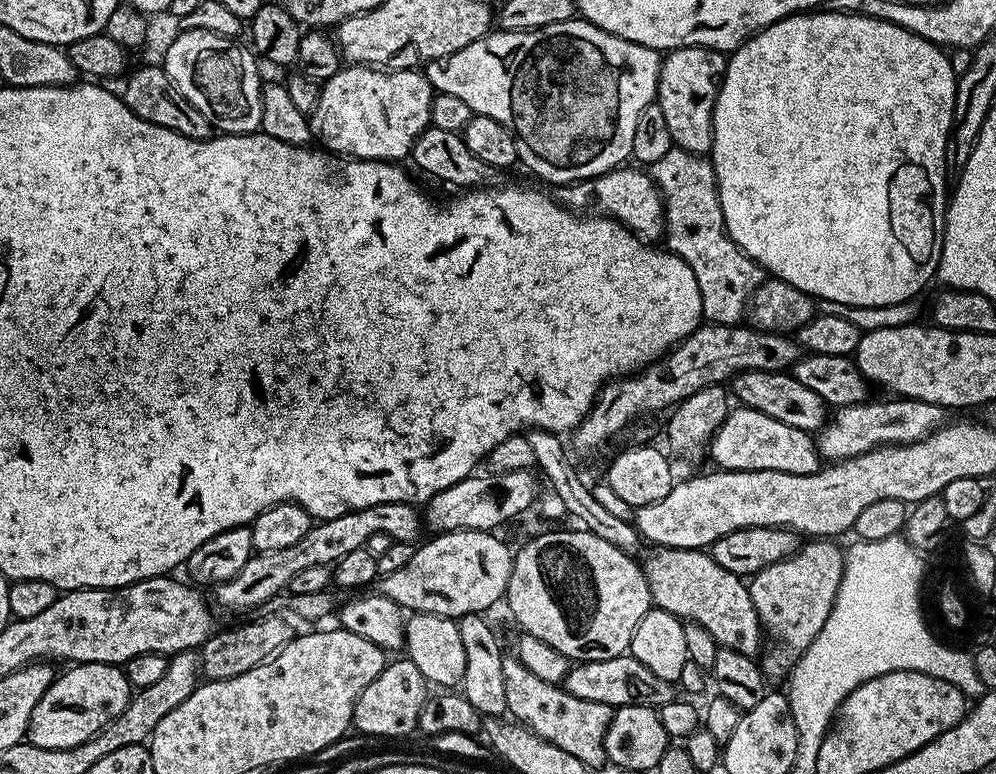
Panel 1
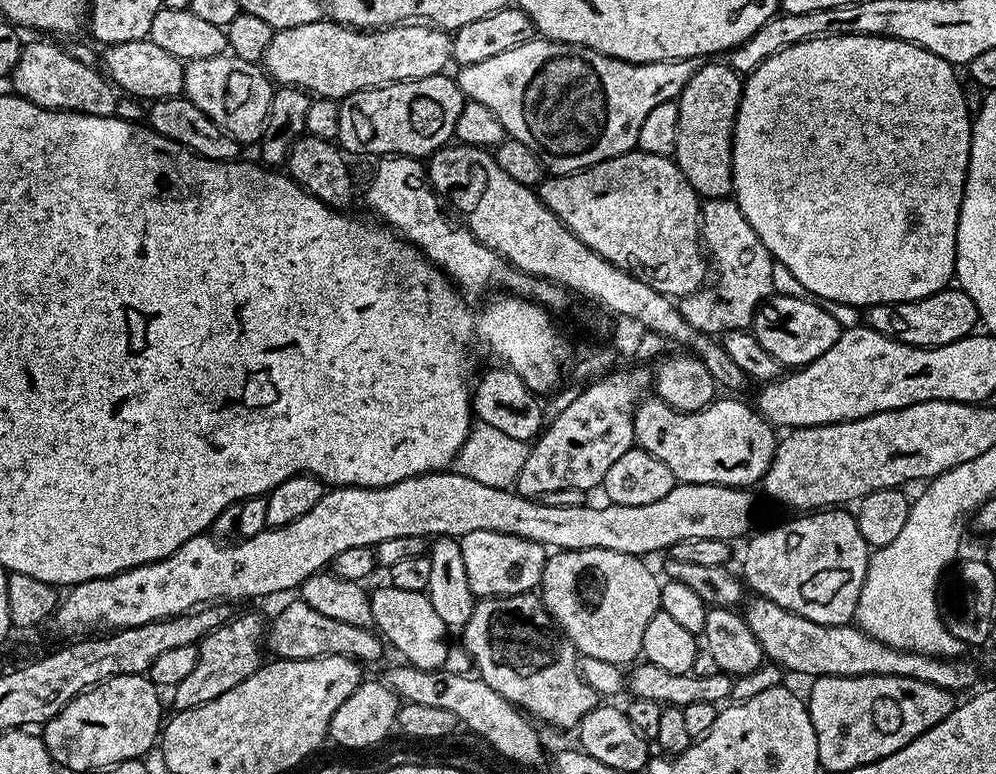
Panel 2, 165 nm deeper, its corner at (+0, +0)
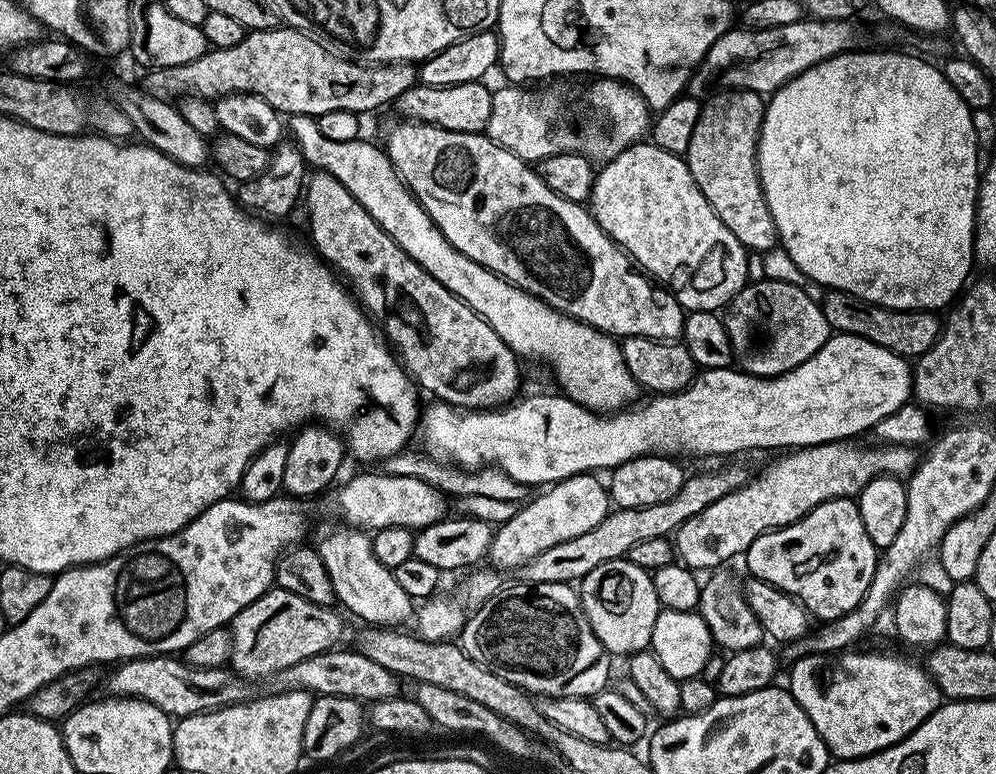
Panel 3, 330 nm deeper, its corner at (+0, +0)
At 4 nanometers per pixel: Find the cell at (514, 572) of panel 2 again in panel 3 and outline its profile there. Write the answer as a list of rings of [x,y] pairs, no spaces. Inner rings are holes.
[[[596,474],[571,476],[545,487],[541,496],[533,495],[527,502],[521,503],[514,518],[499,525],[492,533],[487,554],[491,567],[518,570],[530,562],[530,558],[542,554],[542,550],[550,550],[550,546],[558,546],[558,542],[570,542],[570,538],[578,538],[578,534],[594,530],[594,526],[598,526],[598,522],[602,522],[610,511],[605,481],[598,477]]]

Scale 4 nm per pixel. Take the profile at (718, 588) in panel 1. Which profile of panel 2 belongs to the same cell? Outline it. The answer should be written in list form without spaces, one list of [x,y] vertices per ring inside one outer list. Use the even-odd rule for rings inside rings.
[[[756,596],[748,609],[743,609],[745,622],[754,630],[754,636],[762,646],[765,657],[781,664],[788,672],[797,672],[800,676],[815,678],[818,676],[901,676],[914,678],[918,682],[930,682],[942,690],[959,694],[967,693],[977,687],[976,679],[980,672],[968,661],[968,658],[941,658],[927,656],[921,652],[898,650],[878,642],[866,634],[859,626],[846,624],[819,624],[794,614],[778,602],[770,602],[764,596]],[[973,687],[973,688],[972,688]],[[967,688],[972,688],[968,689]]]

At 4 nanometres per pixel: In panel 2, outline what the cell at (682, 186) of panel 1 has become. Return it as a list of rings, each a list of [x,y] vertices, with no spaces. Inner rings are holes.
[[[719,196],[713,200],[705,199],[700,206],[700,239],[707,255],[710,257],[710,268],[716,271],[716,281],[712,285],[702,286],[698,291],[689,296],[681,296],[678,307],[682,318],[694,326],[694,330],[704,332],[708,336],[716,338],[728,331],[742,331],[751,329],[752,319],[756,316],[756,310],[773,295],[772,279],[778,273],[777,265],[772,259],[770,250],[754,234],[754,226],[746,222],[746,214],[737,206],[735,199]]]

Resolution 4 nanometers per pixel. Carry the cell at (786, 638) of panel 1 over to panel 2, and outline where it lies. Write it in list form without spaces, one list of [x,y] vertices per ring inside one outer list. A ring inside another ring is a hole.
[[[816,510],[797,516],[797,520],[768,528],[747,541],[743,583],[752,587],[756,596],[778,602],[778,606],[802,614],[810,622],[849,623],[856,615],[870,555],[856,517],[848,510]]]

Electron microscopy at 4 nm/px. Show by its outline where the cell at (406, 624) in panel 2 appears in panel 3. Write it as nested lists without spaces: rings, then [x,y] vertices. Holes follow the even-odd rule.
[[[351,526],[332,528],[318,543],[318,551],[322,558],[322,566],[330,574],[330,582],[334,582],[334,594],[337,601],[345,604],[354,615],[368,626],[400,626],[404,619],[414,612],[412,597],[398,586],[398,578],[394,578],[392,569],[382,566],[378,558],[374,558],[372,538],[367,531]]]

